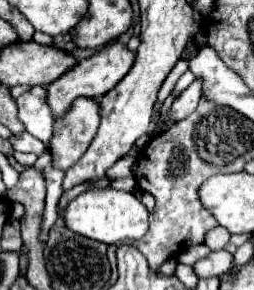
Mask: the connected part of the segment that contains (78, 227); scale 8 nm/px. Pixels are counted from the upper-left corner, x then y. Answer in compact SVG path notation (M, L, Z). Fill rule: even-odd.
M91 188L81 192L63 212L63 220L69 230L83 234L85 238L99 240L105 244L115 244L121 240L137 240L149 228L147 208L129 192L115 188Z

